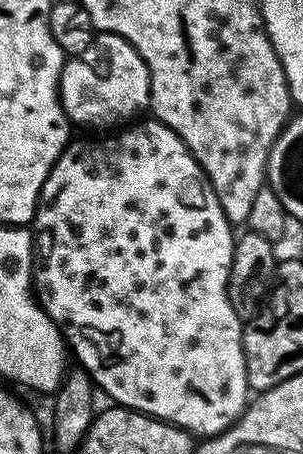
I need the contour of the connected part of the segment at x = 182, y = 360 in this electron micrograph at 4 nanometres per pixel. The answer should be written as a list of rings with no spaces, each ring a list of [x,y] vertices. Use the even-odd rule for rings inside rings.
[[[156,120],[138,121],[128,128],[118,129],[110,138],[93,138],[90,142],[70,141],[55,160],[41,189],[35,219],[35,294],[44,311],[57,323],[68,349],[77,353],[86,374],[113,397],[116,405],[126,410],[150,414],[162,422],[172,422],[194,436],[221,434],[240,418],[251,398],[245,353],[241,343],[242,319],[235,316],[229,299],[229,273],[233,259],[234,227],[227,220],[213,190],[209,177],[203,172],[184,140],[171,128]]]

